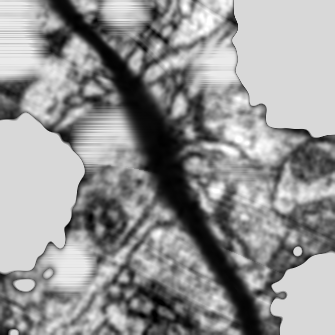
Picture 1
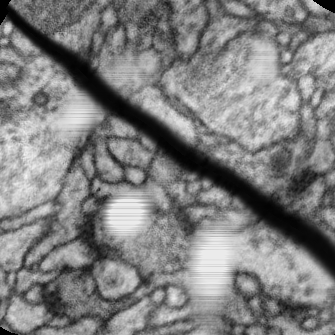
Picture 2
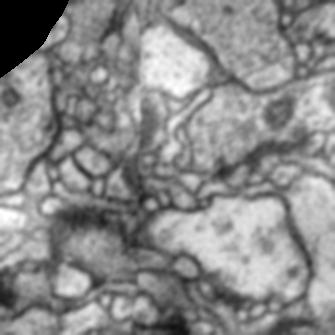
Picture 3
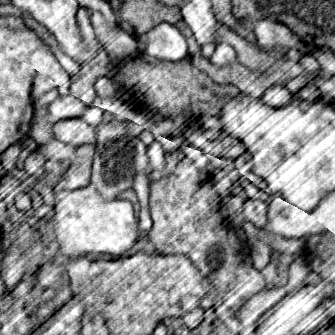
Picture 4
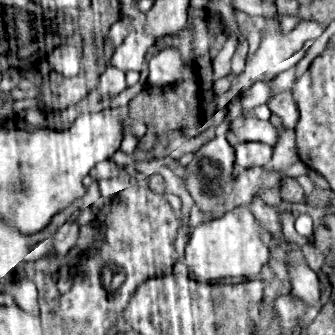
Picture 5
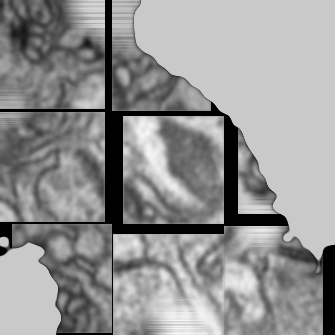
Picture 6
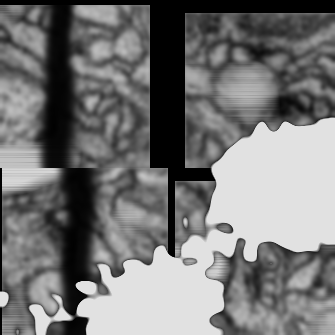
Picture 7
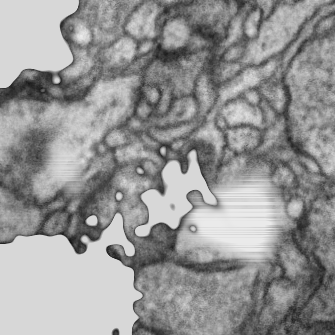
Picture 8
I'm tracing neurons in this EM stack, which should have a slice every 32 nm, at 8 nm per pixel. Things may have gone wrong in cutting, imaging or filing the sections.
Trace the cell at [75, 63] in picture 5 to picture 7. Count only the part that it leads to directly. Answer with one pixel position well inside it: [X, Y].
[218, 56]

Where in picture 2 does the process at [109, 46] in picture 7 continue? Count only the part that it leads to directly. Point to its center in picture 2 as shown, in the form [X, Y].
[114, 278]

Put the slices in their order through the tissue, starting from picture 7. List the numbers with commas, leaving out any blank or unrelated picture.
7, 6, 1, 8, 5, 3, 4, 2

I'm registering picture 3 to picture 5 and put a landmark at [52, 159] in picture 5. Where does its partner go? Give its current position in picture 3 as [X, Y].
[217, 242]

